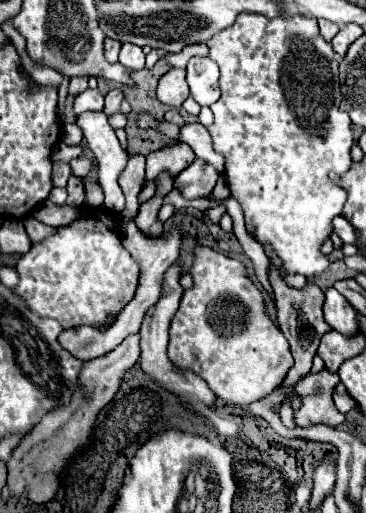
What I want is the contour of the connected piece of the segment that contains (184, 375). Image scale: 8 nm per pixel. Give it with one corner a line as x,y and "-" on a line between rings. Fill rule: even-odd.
176,262
172,264
166,272
164,272
164,282
162,282
162,294
160,294
160,300
148,308
146,316
144,316
144,322
142,322
142,328
140,328
140,366
142,370
152,376
160,386
168,388
170,392
174,392
176,396
180,396
182,400
188,400
190,404
192,402
204,402
206,406
210,406
214,402
214,394
212,390
204,384
204,380
200,376
196,376
192,370
180,370
174,362
170,362
168,358
168,328
170,328
170,320
172,316
176,314
178,310
178,304
182,300
182,294
184,294
184,288
180,286
180,274
182,274
182,266

